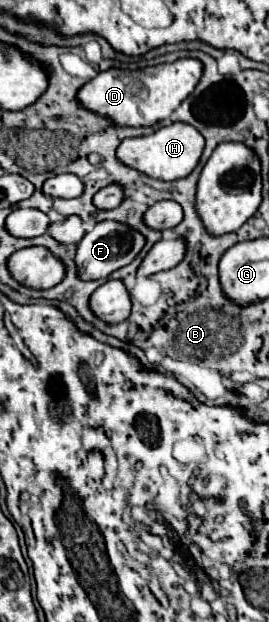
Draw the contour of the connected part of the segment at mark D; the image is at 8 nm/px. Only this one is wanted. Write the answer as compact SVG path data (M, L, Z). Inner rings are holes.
M182 58L182 60L176 60L174 64L142 68L142 70L118 70L118 68L112 68L112 70L100 72L92 80L88 80L78 90L76 100L80 102L82 108L108 118L112 122L112 126L134 126L134 128L152 126L152 124L168 118L180 106L180 102L186 100L192 94L192 90L198 84L200 76L202 76L202 64L198 60L194 60L194 58Z

